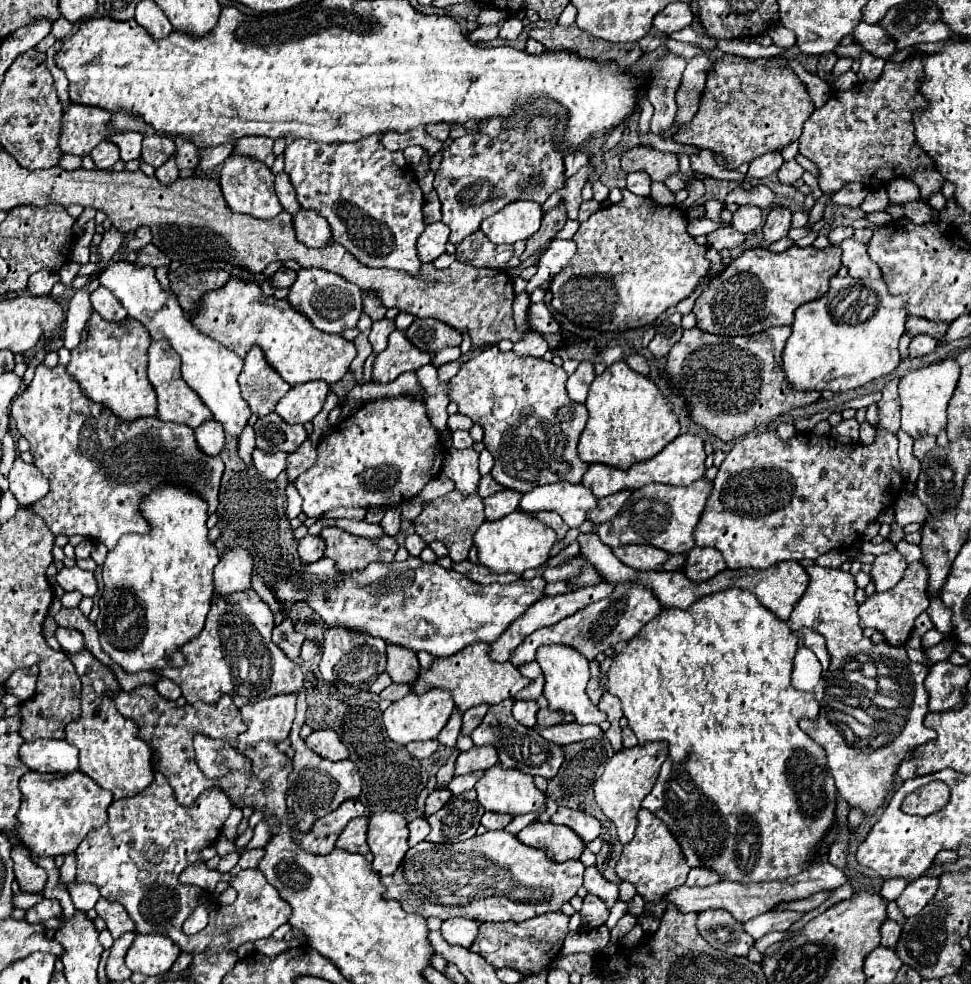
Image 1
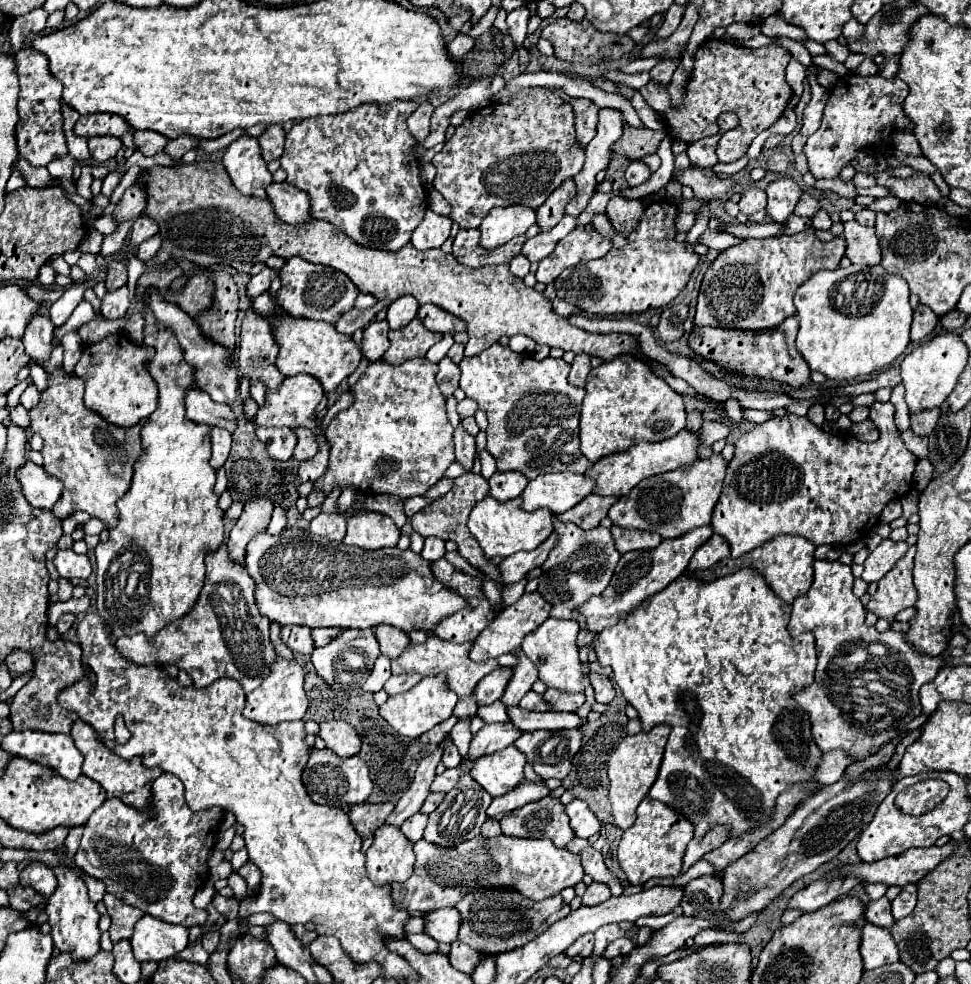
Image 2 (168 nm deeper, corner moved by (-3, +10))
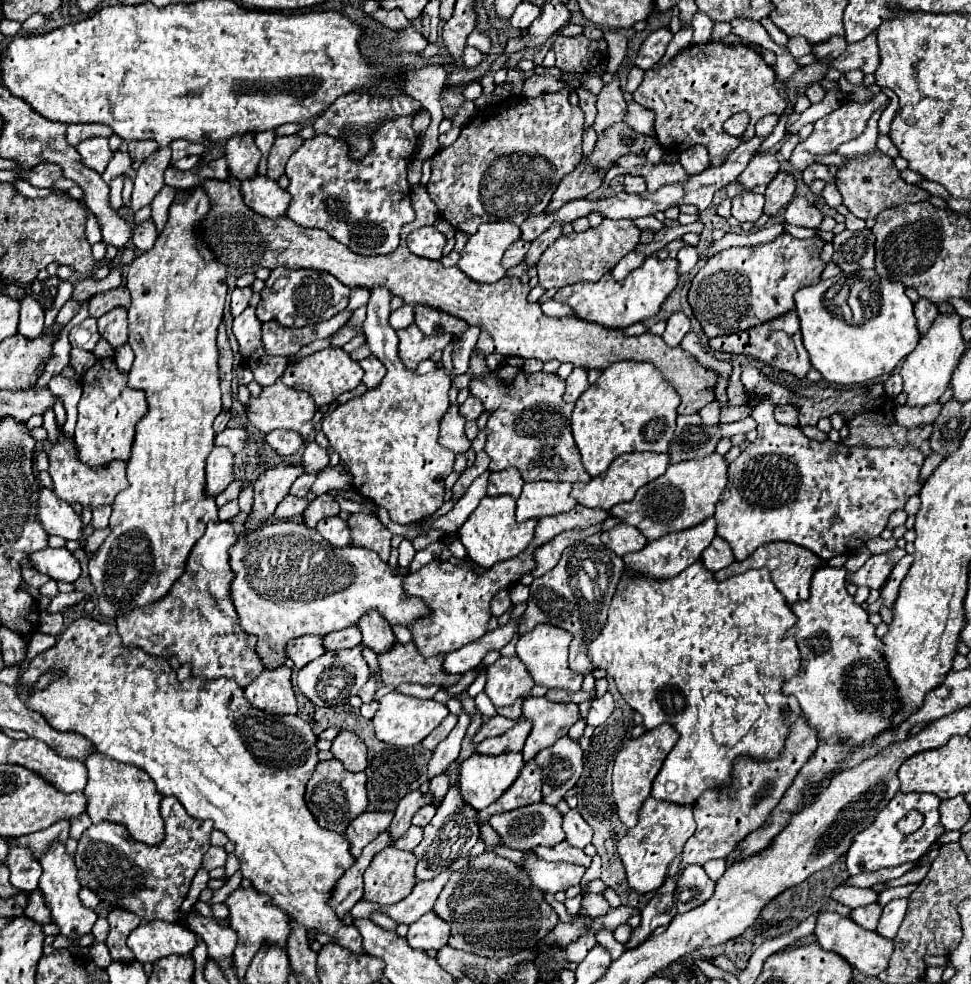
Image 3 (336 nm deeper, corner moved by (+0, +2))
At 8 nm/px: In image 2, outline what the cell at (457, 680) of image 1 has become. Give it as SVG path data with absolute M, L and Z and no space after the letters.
M429 636L425 644L411 644L399 658L391 660L391 670L393 670L393 674L421 674L421 676L445 672L451 690L455 690L459 698L469 698L469 696L473 694L473 688L477 686L477 682L479 682L483 676L487 676L489 672L493 672L495 668L499 668L499 662L497 662L497 660L473 662L473 660L469 658L471 648L473 648L473 642L455 644L455 642L441 640L441 638L437 638L437 636Z

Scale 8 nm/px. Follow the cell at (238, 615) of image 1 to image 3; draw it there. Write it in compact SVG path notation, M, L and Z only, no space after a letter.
M222 520L210 522L206 526L204 536L194 544L194 548L190 552L190 560L186 560L186 568L184 568L182 576L174 582L174 588L170 588L170 592L162 600L142 606L140 612L138 612L138 608L134 608L132 612L122 612L116 616L116 626L118 626L118 634L122 636L122 642L136 644L154 656L162 656L162 658L176 656L180 662L190 662L192 674L202 676L206 680L214 680L220 676L236 678L236 682L242 688L246 688L252 680L256 680L260 676L260 672L264 670L264 666L254 650L256 640L254 640L254 636L246 636L238 628L238 614L234 612L234 606L230 600L230 580L234 578L234 574L230 572L230 566L228 566L228 548L236 542L236 538L238 536L232 528L232 522L222 522Z

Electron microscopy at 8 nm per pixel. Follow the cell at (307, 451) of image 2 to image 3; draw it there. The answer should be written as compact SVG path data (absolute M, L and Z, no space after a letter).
M310 442L304 450L302 456L302 464L306 468L306 472L320 472L328 466L328 452L324 448L320 448L316 442Z

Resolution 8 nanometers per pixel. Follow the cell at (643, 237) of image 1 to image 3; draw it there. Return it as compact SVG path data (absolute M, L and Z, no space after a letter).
M650 256L640 268L636 268L622 282L616 282L612 278L612 274L608 272L598 282L584 282L584 284L572 284L572 286L560 288L554 294L554 300L568 304L580 320L596 322L610 330L628 328L636 322L644 322L644 320L652 318L660 310L662 302L668 298L668 294L678 284L676 268L678 268L678 260L670 260L670 258L658 260L658 258Z

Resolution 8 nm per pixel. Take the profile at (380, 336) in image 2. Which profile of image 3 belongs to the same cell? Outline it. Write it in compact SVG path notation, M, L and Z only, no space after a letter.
M370 356L370 358L362 360L360 366L362 366L362 370L364 370L364 380L362 380L362 382L364 382L368 388L376 388L376 386L382 382L382 376L386 374L384 364L382 364L376 356Z

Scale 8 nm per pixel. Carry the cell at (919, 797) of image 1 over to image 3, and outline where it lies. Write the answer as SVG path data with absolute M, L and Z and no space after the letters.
M910 812L910 814L906 814L906 816L898 822L898 830L900 830L902 834L912 834L912 832L916 832L922 824L924 824L924 816L922 816L920 812Z

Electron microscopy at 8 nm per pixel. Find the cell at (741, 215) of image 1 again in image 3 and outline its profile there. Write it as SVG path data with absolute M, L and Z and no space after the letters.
M742 190L732 198L732 216L740 222L756 222L764 214L764 196Z

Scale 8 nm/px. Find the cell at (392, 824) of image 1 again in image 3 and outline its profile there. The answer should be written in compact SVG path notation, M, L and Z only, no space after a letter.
M394 846L378 852L364 872L364 898L380 906L390 906L404 900L414 884L416 860L412 852L398 850Z

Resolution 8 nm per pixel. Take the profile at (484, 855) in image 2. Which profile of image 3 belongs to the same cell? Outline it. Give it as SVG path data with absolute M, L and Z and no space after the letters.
M526 854L526 866L524 872L532 878L532 884L542 890L556 894L560 890L566 890L574 884L580 884L586 868L570 862L546 862L536 858L534 854Z

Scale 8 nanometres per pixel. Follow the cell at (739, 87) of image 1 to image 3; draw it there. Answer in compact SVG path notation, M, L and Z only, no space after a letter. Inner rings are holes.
M706 42L684 48L664 66L648 70L632 96L634 102L656 114L654 130L666 152L684 152L690 146L702 144L708 148L710 166L720 166L740 142L754 136L758 118L784 112L786 102L778 94L774 80L774 70L754 48L744 44L728 46L724 42ZM736 112L750 114L750 124L742 138L734 138L722 128L722 124Z

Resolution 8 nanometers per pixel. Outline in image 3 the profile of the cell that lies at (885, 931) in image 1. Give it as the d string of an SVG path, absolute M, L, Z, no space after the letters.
M866 904L862 908L856 908L850 912L850 918L860 924L862 928L866 930L876 930L876 924L880 920L880 912L882 912L882 906L880 904Z

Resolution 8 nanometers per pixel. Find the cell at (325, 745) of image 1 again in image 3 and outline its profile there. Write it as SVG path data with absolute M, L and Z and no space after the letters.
M342 730L332 742L332 754L344 764L348 772L362 772L368 764L366 744L354 732Z

